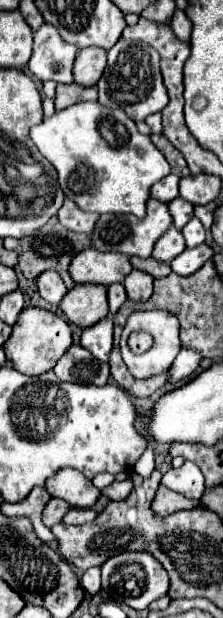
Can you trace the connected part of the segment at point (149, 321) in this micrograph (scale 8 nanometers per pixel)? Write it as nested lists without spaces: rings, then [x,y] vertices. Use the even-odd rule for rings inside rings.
[[[141,310],[141,312],[133,312],[123,328],[123,336],[121,336],[121,354],[123,354],[123,362],[125,366],[129,368],[131,376],[137,378],[137,380],[145,380],[149,376],[157,376],[161,372],[167,372],[169,366],[173,364],[175,356],[179,354],[181,350],[181,340],[179,340],[179,320],[171,314],[171,312],[165,312],[165,310]],[[135,330],[143,330],[143,332],[149,332],[153,338],[155,338],[155,344],[149,352],[145,354],[133,354],[127,346],[127,336]]]

